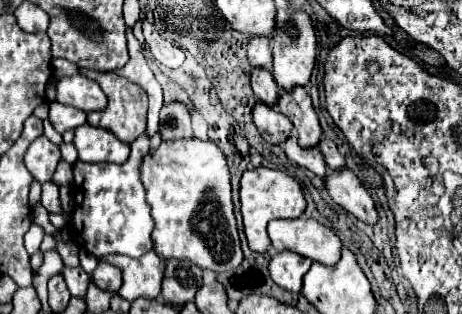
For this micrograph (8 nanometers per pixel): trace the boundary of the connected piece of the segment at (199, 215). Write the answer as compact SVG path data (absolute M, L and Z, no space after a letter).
M164 140L142 158L140 180L146 188L146 200L152 206L152 218L156 222L152 232L154 250L164 260L186 258L214 272L236 270L240 266L244 256L236 232L230 170L226 156L214 140Z

